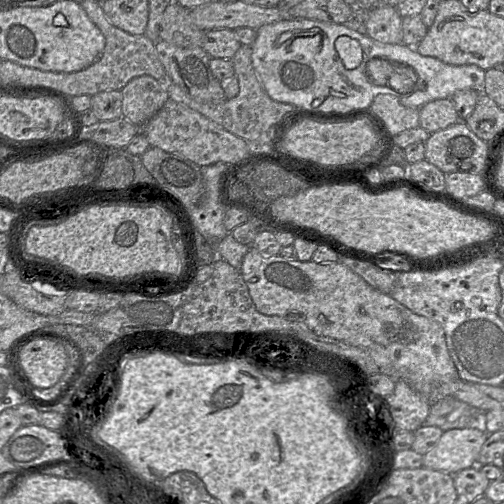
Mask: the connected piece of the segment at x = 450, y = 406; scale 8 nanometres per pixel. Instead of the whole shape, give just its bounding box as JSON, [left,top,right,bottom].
[423,397,487,432]

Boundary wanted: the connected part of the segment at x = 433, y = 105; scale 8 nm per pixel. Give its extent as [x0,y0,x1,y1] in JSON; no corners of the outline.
[419,98,459,133]

